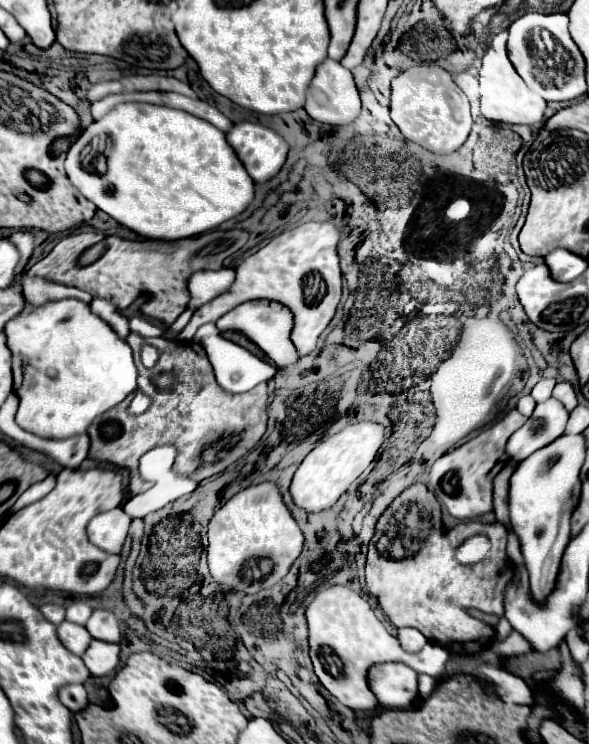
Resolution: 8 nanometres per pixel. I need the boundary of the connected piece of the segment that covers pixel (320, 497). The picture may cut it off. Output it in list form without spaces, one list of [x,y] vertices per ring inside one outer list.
[[[360,422],[344,428],[342,432],[320,442],[294,472],[290,494],[298,508],[306,512],[322,512],[336,504],[348,486],[372,464],[378,448],[384,442],[384,426],[376,422]]]

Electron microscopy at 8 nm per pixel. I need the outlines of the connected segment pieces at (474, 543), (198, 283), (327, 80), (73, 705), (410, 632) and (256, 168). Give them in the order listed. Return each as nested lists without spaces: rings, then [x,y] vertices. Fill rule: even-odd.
[[[472,536],[458,548],[458,560],[462,564],[482,562],[490,552],[490,540],[486,536]]]
[[[222,268],[222,270],[202,270],[192,274],[190,278],[190,304],[188,308],[198,308],[204,302],[210,302],[212,298],[216,298],[218,294],[226,292],[230,288],[230,284],[234,282],[234,270],[232,268]]]
[[[326,58],[322,64],[318,64],[312,84],[308,86],[308,92],[306,92],[304,110],[316,122],[332,124],[332,126],[350,124],[352,120],[356,120],[356,116],[360,114],[360,96],[358,96],[358,88],[354,84],[352,72],[332,58]]]
[[[82,684],[62,686],[62,688],[58,690],[58,698],[60,698],[60,702],[62,702],[70,712],[78,712],[78,710],[86,708],[86,704],[88,704],[86,690],[84,690]]]
[[[400,628],[398,630],[398,640],[400,640],[400,644],[406,652],[418,652],[428,642],[422,636],[422,632],[418,632],[416,628]]]
[[[254,122],[234,124],[226,138],[254,182],[274,178],[284,166],[290,148],[280,134]]]

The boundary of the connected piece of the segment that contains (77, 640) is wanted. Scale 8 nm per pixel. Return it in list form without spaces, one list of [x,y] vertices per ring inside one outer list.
[[[64,620],[60,626],[58,626],[58,638],[60,642],[70,650],[74,652],[76,656],[82,656],[88,648],[88,644],[92,642],[92,636],[88,634],[88,630],[80,624],[72,624],[68,620]]]

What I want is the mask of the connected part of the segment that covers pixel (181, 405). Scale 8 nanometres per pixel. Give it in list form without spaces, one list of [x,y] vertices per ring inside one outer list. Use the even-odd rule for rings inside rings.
[[[130,332],[126,342],[134,354],[140,390],[148,392],[152,396],[152,404],[144,414],[130,416],[126,412],[126,406],[128,406],[130,398],[134,396],[134,394],[130,394],[116,408],[98,416],[88,426],[88,436],[90,436],[88,458],[100,460],[100,462],[110,462],[114,466],[122,466],[122,468],[130,470],[130,492],[132,494],[144,492],[150,486],[150,482],[144,482],[142,478],[140,478],[140,482],[134,482],[134,476],[138,474],[140,456],[156,446],[162,446],[162,444],[176,446],[180,474],[190,476],[202,466],[202,458],[200,458],[202,450],[212,446],[214,442],[218,442],[224,434],[240,434],[248,428],[250,430],[250,434],[248,434],[250,450],[264,436],[264,432],[266,432],[266,400],[268,400],[266,384],[258,384],[256,388],[252,388],[250,392],[244,392],[244,394],[228,394],[218,386],[204,348],[200,348],[200,346],[194,348],[192,342],[184,342],[184,340],[180,342],[180,340],[166,340],[166,338],[142,338],[136,332]],[[144,342],[154,344],[160,350],[160,358],[158,358],[156,366],[150,370],[140,364],[140,344],[144,344]],[[162,372],[174,374],[176,382],[174,382],[172,390],[158,390],[154,386],[152,376],[162,374]]]

